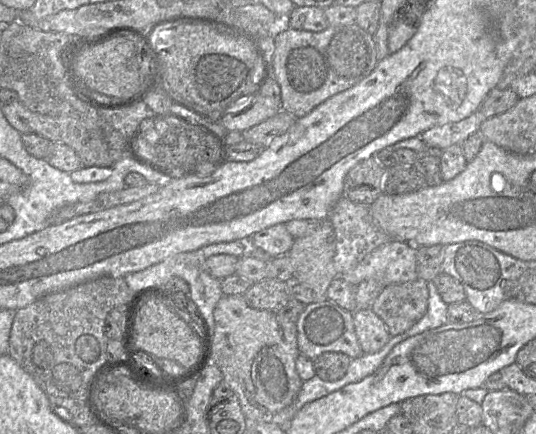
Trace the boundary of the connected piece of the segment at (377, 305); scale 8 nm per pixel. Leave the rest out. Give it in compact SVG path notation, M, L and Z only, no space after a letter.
M424 280L391 284L382 289L371 310L384 322L393 337L411 328L424 316L428 297Z

